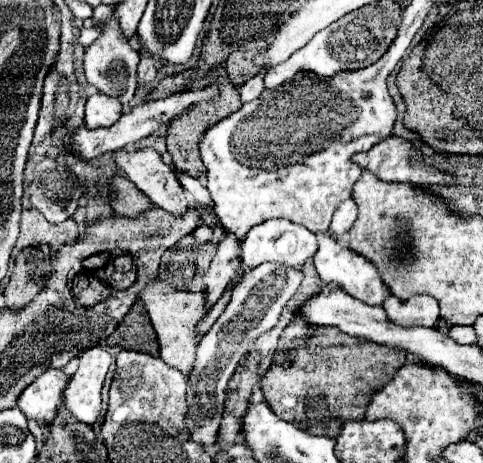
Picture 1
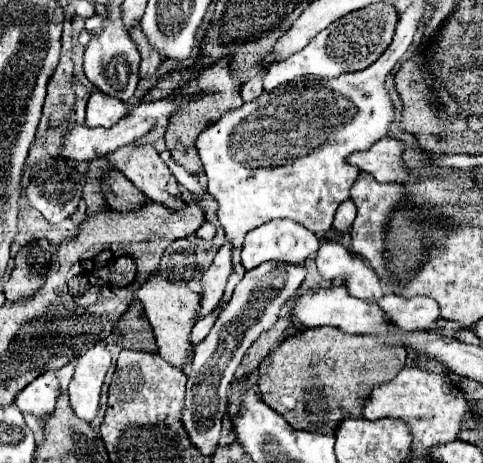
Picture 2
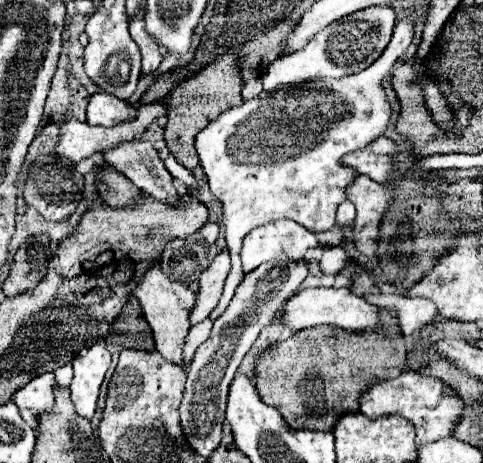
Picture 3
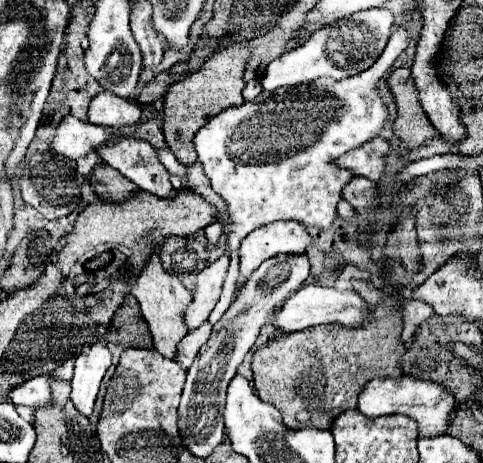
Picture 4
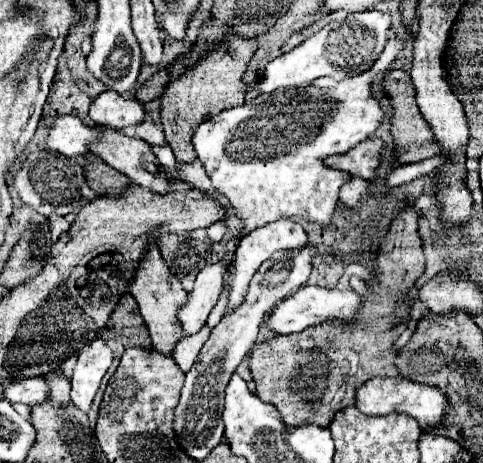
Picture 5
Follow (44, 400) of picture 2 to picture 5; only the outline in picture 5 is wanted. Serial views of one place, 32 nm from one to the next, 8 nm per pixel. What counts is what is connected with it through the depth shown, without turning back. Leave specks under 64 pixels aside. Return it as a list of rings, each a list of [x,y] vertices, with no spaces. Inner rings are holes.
[[[38,376],[38,378],[26,378],[20,382],[10,382],[4,386],[4,396],[8,402],[22,402],[28,406],[36,406],[42,404],[44,400],[48,400],[48,384],[44,384],[46,378]]]

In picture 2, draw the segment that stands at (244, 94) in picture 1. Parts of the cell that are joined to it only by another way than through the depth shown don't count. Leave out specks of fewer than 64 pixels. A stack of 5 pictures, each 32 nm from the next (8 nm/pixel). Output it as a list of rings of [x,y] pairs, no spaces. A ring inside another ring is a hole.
[[[254,76],[254,78],[250,78],[250,80],[242,86],[240,94],[242,94],[242,100],[244,100],[244,102],[250,102],[250,100],[254,100],[262,90],[264,90],[264,88],[262,88],[262,76]]]

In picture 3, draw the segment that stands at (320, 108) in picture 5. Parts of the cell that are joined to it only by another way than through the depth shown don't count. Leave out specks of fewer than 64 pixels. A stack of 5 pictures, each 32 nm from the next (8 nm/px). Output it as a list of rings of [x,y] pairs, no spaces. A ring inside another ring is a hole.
[[[410,10],[394,28],[392,40],[384,54],[366,70],[342,76],[338,80],[310,80],[308,84],[294,84],[288,88],[278,88],[274,92],[262,92],[258,98],[244,102],[240,108],[232,108],[222,112],[214,122],[210,122],[196,136],[196,150],[200,156],[200,164],[208,178],[210,192],[222,202],[222,226],[226,230],[226,244],[230,250],[231,269],[227,276],[222,296],[216,308],[210,314],[215,322],[227,308],[233,298],[235,289],[244,278],[241,267],[240,251],[244,236],[268,222],[290,218],[312,232],[324,232],[334,226],[336,208],[346,200],[346,190],[352,184],[352,178],[358,174],[352,168],[340,164],[342,156],[348,152],[366,148],[380,136],[384,136],[388,122],[392,118],[392,108],[386,98],[382,80],[398,58],[408,50],[414,36],[416,14]]]

